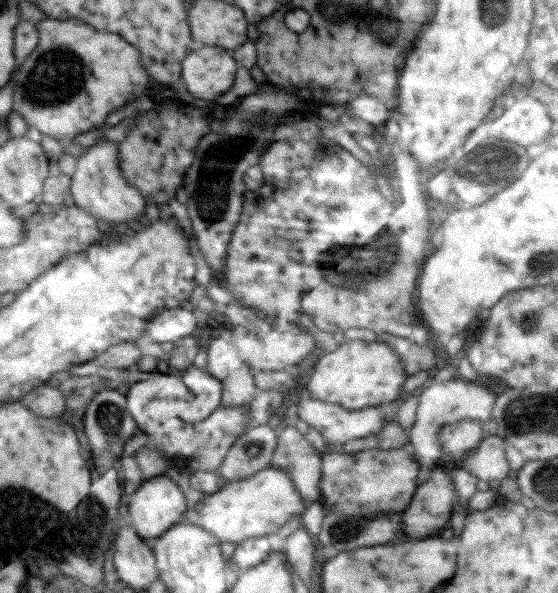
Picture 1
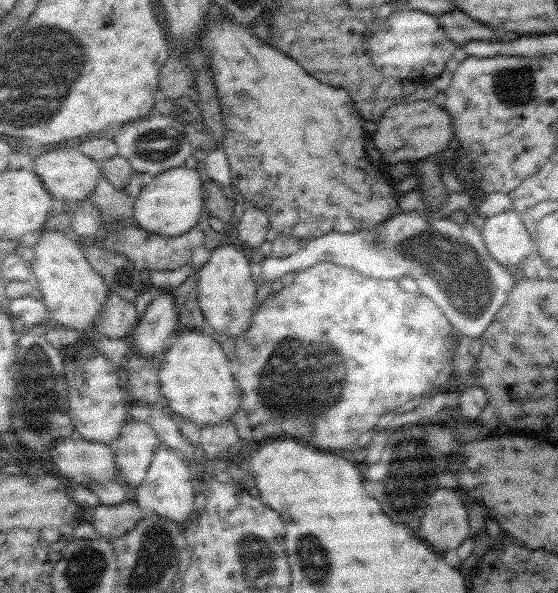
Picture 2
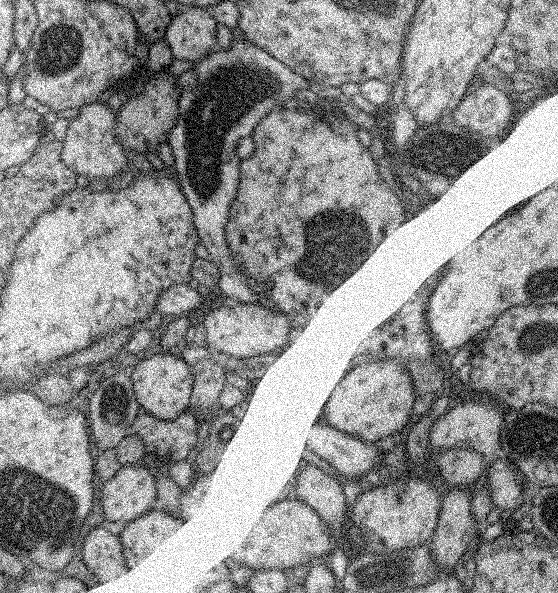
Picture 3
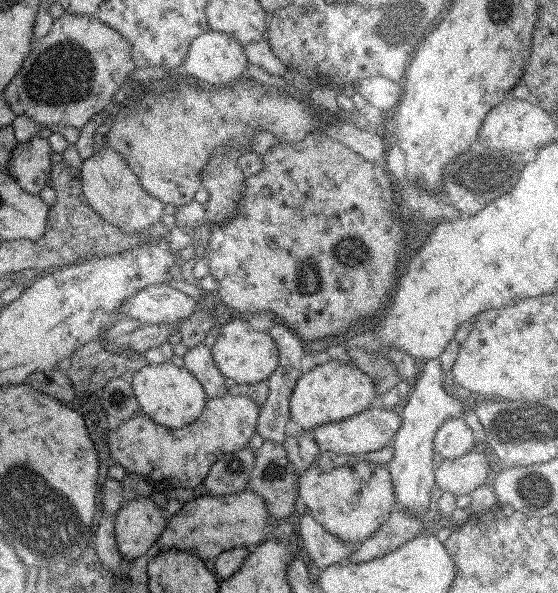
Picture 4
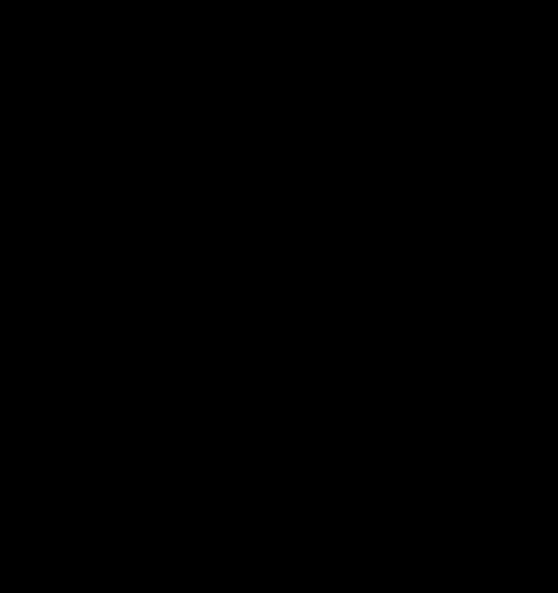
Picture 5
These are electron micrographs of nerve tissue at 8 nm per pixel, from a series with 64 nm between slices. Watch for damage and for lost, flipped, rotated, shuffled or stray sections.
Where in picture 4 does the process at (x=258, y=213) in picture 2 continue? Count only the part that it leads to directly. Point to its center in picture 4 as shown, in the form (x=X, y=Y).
(x=160, y=305)

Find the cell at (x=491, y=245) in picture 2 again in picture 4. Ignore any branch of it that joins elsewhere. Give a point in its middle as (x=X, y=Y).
(x=217, y=58)

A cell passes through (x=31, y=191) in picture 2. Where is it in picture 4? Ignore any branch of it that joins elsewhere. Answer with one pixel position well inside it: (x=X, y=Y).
(x=182, y=590)

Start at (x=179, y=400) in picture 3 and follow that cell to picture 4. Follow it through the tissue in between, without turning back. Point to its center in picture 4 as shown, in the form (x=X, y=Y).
(x=172, y=396)

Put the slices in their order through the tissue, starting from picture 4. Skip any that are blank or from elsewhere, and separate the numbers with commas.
4, 1, 3, 2

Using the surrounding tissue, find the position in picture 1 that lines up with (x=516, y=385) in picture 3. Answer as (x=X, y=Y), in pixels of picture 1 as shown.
(x=520, y=366)

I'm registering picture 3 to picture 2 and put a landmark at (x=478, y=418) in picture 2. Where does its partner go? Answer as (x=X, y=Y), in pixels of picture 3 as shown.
(x=393, y=89)

